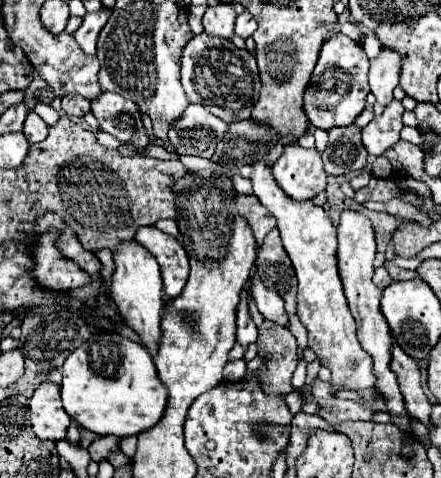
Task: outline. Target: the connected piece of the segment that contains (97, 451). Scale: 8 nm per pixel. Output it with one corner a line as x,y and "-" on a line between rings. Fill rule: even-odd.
98,436
88,446
88,452
90,452
92,460
96,460
96,462
106,460
110,452
118,452
118,450
120,450
120,438
116,438
116,436

